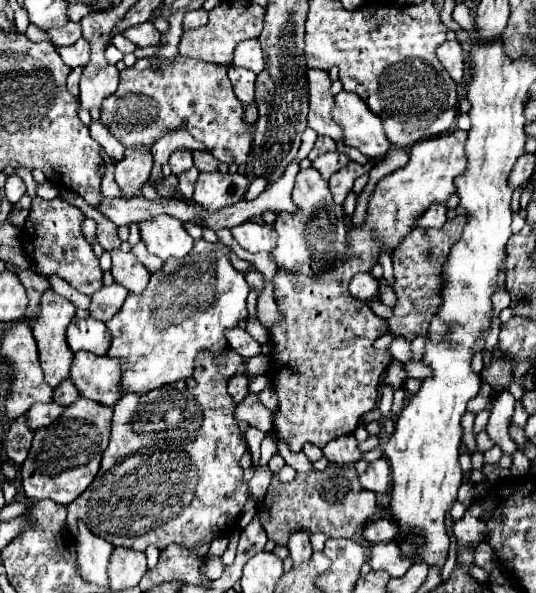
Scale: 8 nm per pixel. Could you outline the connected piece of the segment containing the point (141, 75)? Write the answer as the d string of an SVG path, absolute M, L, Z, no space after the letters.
M178 55L176 59L156 61L138 59L120 73L120 85L102 105L100 121L108 125L124 147L152 147L168 131L188 129L202 141L214 159L226 165L246 163L252 149L252 129L244 121L244 105L234 95L228 65L206 63Z

